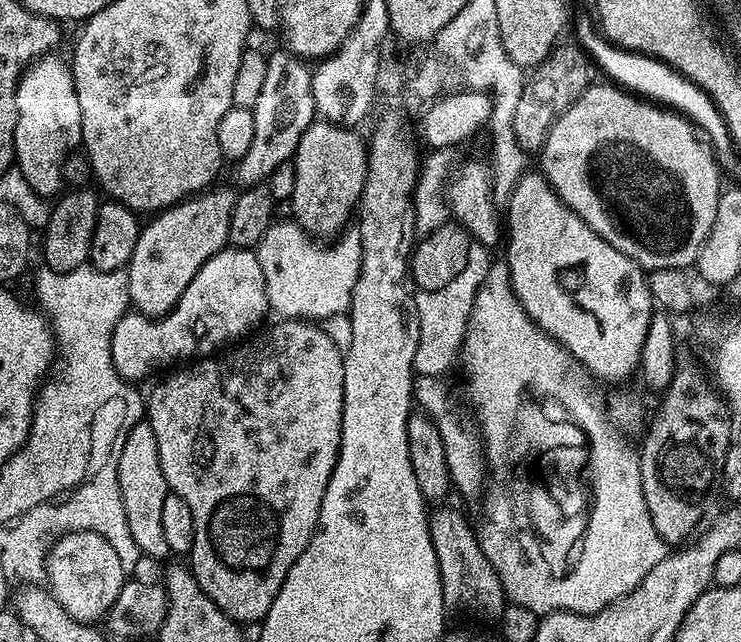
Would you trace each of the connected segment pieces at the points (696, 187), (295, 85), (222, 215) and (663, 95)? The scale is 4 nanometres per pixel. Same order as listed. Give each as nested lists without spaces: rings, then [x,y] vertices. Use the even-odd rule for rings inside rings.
[[[586,82],[578,90],[578,94],[574,94],[574,98],[570,98],[570,102],[566,102],[566,106],[562,106],[562,110],[546,124],[534,153],[534,161],[536,160],[539,172],[537,173],[538,178],[547,188],[549,195],[564,209],[574,214],[586,226],[586,230],[590,230],[590,234],[598,234],[598,238],[610,242],[610,246],[614,246],[614,250],[618,250],[627,260],[633,260],[645,270],[662,267],[683,269],[698,250],[712,217],[712,201],[714,199],[712,172],[708,169],[708,156],[704,153],[703,146],[700,145],[700,142],[702,143],[701,137],[694,131],[689,117],[683,111],[677,110],[667,103],[657,102],[647,95],[637,94],[627,87],[617,86],[612,82],[607,83]]]
[[[281,58],[267,65],[266,83],[255,108],[251,109],[254,118],[254,143],[242,158],[233,160],[225,166],[219,178],[221,185],[236,188],[239,193],[250,190],[254,182],[271,177],[282,166],[282,162],[297,159],[317,123],[318,117],[314,106],[311,75],[300,65],[288,58]]]
[[[208,200],[205,204],[196,204],[185,212],[176,212],[165,220],[157,222],[153,228],[148,228],[139,233],[134,246],[134,254],[129,258],[126,265],[128,273],[128,298],[127,303],[148,324],[163,325],[171,316],[172,309],[176,307],[176,300],[194,282],[194,274],[202,270],[202,262],[214,254],[214,250],[222,250],[232,240],[230,230],[231,203],[223,204],[220,200]]]
[[[595,19],[584,20],[580,24],[580,36],[588,47],[587,55],[597,60],[613,81],[627,86],[632,90],[639,90],[644,94],[651,94],[664,102],[671,102],[677,109],[683,110],[690,117],[691,123],[703,134],[706,140],[720,132],[720,124],[716,124],[716,106],[708,99],[708,93],[703,88],[692,83],[687,76],[676,71],[670,64],[657,60],[651,56],[627,51],[611,42],[602,35]],[[673,100],[673,101],[672,101]],[[700,128],[701,129],[700,129]]]

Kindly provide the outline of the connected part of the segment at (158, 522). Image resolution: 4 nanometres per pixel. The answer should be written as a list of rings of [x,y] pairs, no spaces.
[[[146,426],[137,428],[126,446],[126,454],[122,458],[122,482],[126,494],[126,510],[130,510],[130,527],[134,530],[134,538],[138,541],[141,557],[152,564],[164,564],[168,559],[173,559],[170,537],[166,535],[165,511],[166,498],[170,498],[174,493],[166,478],[166,470],[162,470],[162,450],[158,450],[158,442]]]

